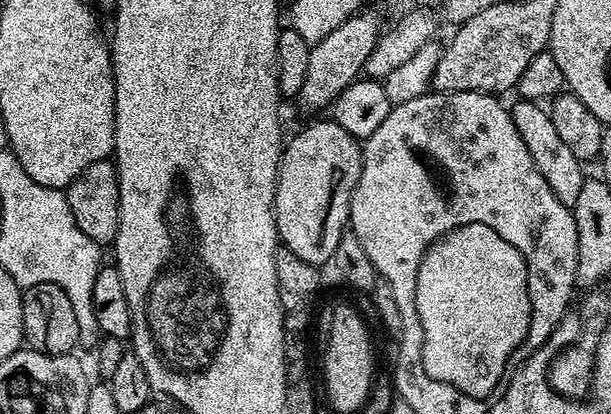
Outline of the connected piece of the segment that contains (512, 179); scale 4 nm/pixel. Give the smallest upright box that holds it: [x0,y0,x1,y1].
[348,91,578,320]

